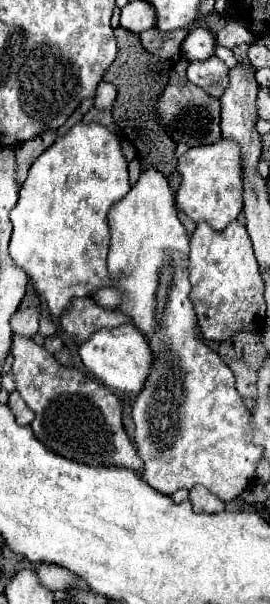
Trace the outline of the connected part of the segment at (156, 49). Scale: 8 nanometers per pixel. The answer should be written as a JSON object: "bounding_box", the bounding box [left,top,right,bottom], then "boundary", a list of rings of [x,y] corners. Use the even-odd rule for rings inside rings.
{"bounding_box":[140,28,188,60],"boundary":[[[150,28],[140,34],[140,40],[150,54],[164,60],[176,60],[180,58],[180,46],[186,34],[188,34],[188,28],[180,28],[174,32],[158,32],[158,28]]]}

